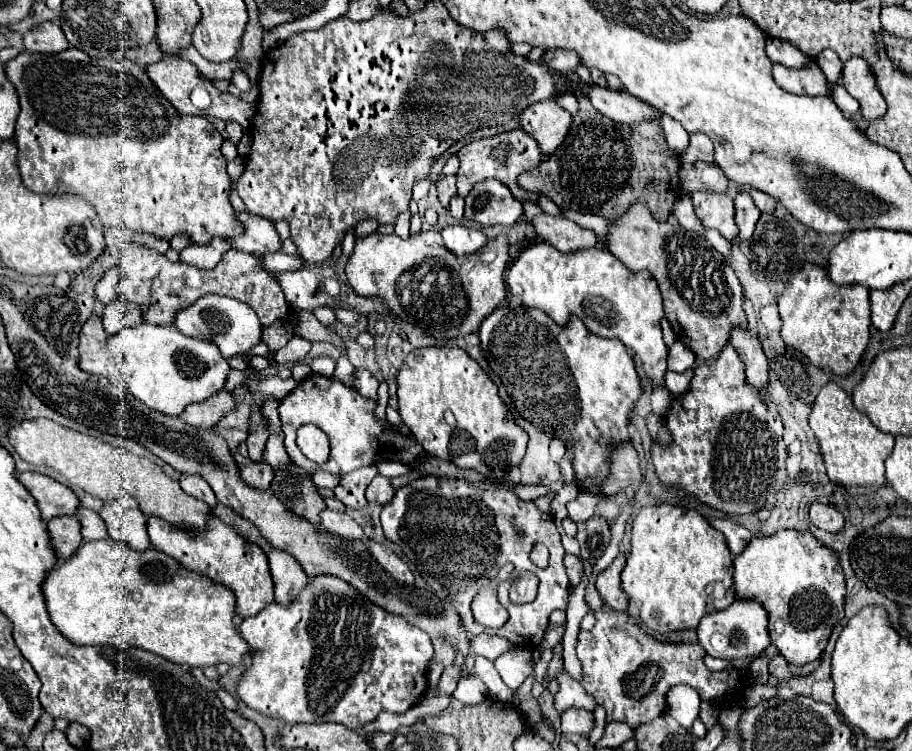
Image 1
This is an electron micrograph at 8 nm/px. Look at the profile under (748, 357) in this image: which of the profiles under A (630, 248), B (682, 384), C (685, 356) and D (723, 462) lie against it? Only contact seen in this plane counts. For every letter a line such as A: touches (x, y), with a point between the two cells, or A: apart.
A: touches (733, 329)
B: apart
C: apart
D: touches (744, 369)

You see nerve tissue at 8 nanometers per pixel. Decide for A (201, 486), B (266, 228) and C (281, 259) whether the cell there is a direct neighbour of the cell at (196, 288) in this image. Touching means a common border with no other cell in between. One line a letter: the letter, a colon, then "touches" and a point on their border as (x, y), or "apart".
A: apart
B: touches (246, 252)
C: touches (267, 267)

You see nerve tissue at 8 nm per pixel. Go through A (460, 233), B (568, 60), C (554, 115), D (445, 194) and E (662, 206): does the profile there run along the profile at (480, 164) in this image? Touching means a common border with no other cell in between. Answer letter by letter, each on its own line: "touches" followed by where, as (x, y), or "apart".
A: apart
B: apart
C: touches (534, 139)
D: touches (456, 183)
E: touches (525, 171)

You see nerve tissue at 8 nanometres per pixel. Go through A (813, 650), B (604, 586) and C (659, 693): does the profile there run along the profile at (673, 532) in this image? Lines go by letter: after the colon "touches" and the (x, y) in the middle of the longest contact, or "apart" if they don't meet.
A: touches (732, 579)
B: touches (620, 582)
C: touches (643, 628)

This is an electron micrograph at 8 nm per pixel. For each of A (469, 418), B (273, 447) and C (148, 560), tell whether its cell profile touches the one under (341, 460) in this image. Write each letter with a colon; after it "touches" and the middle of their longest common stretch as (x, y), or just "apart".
A: touches (419, 444)
B: touches (286, 449)
C: apart

